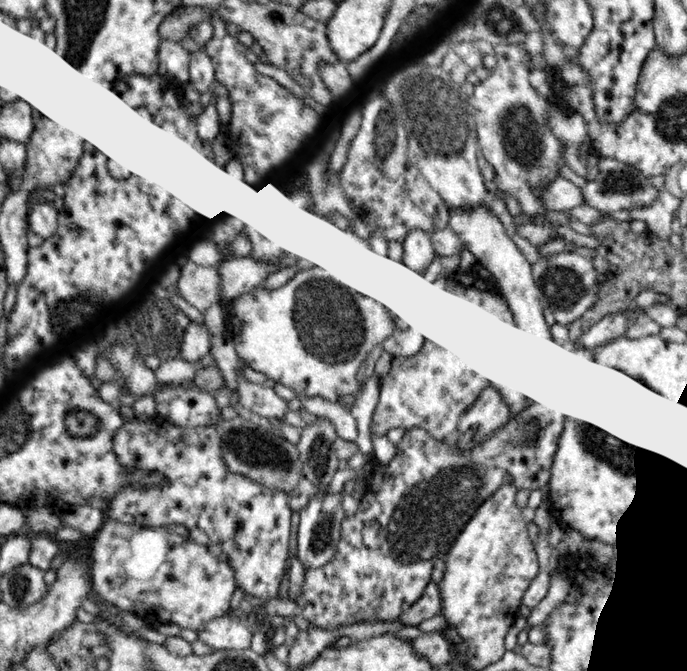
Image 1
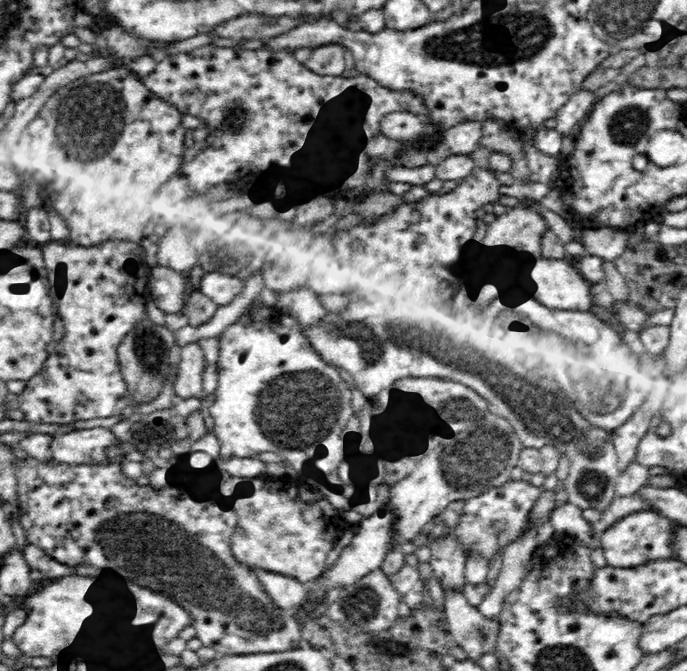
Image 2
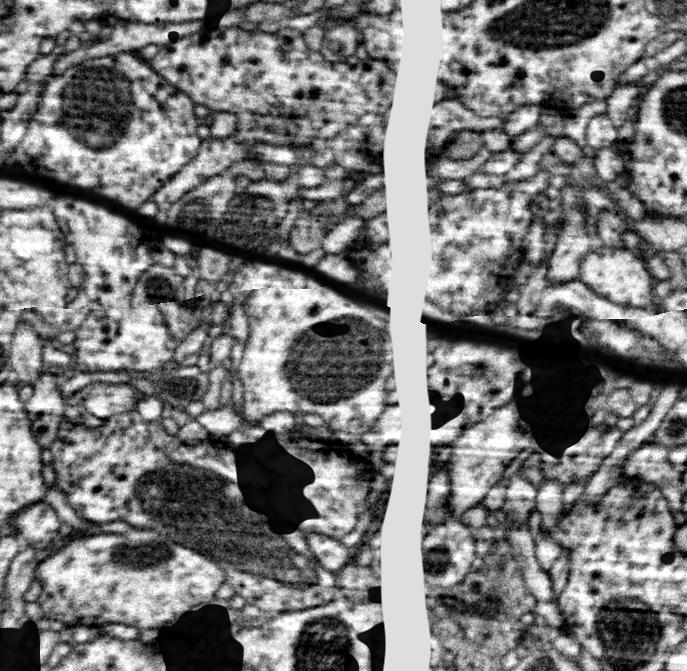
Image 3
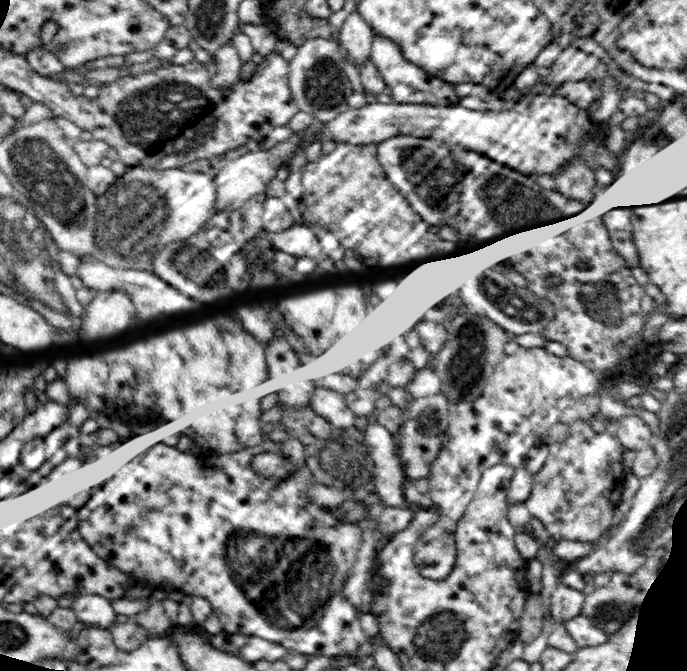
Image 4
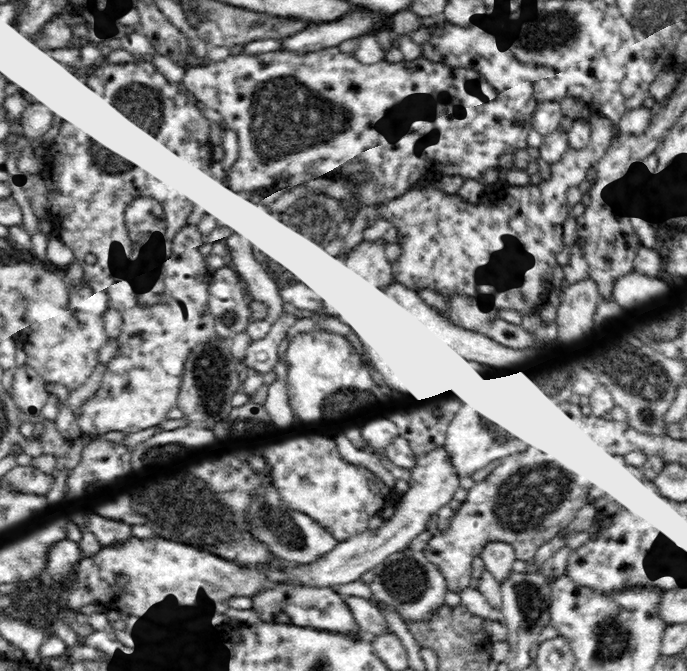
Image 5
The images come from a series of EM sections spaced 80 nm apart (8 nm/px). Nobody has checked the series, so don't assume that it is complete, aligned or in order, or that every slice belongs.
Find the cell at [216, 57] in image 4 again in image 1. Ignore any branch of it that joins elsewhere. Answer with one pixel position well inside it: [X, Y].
[563, 195]

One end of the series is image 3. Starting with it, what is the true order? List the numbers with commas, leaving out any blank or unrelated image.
3, 2, 1, 5, 4

